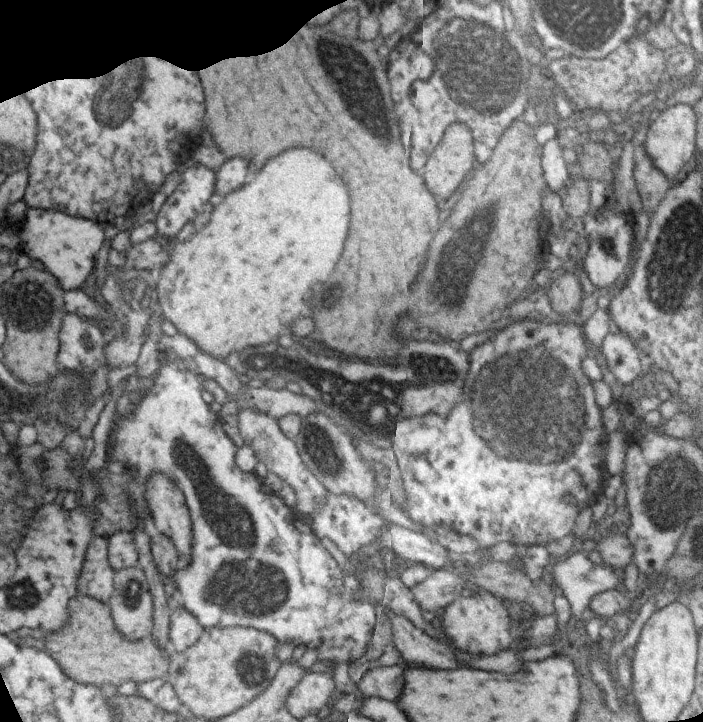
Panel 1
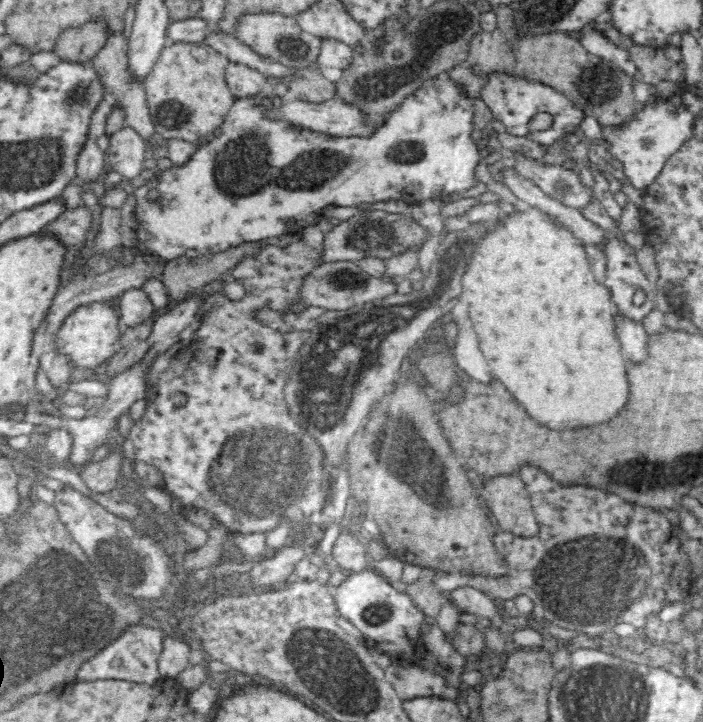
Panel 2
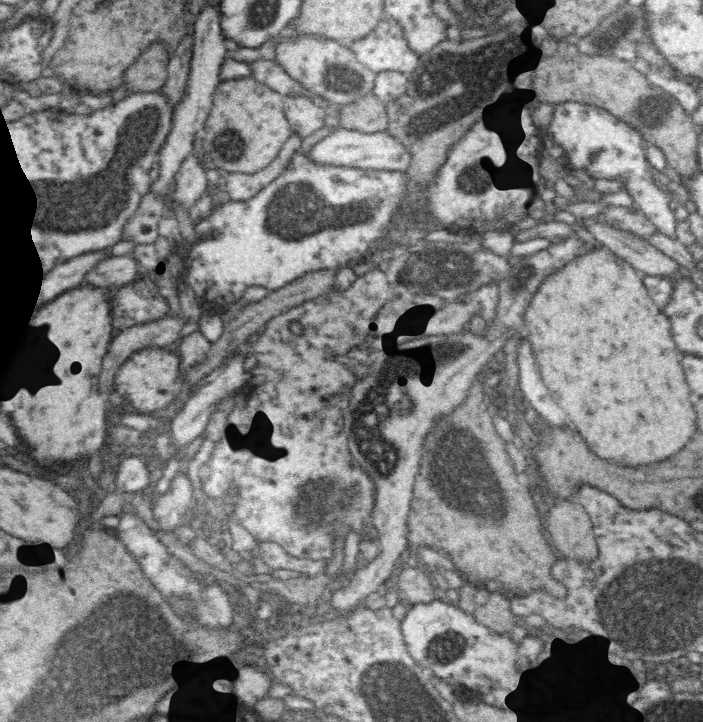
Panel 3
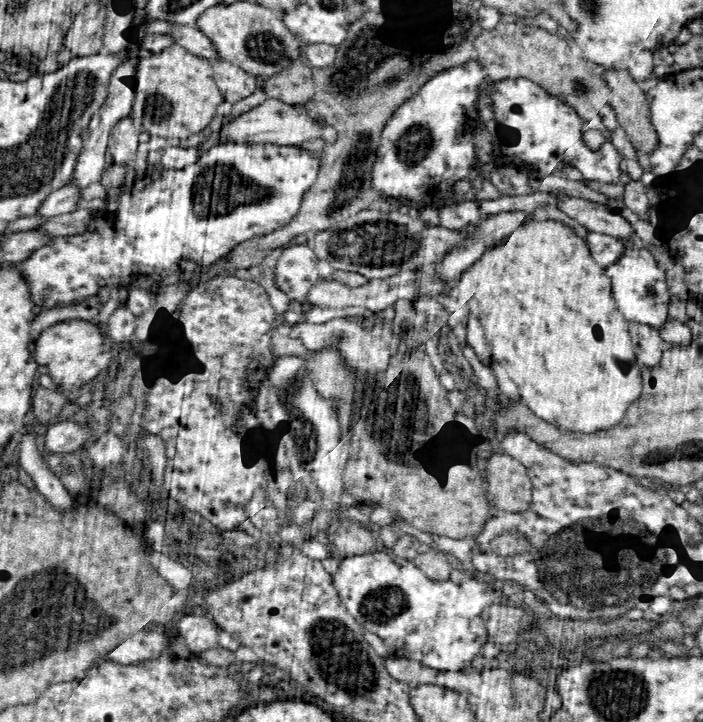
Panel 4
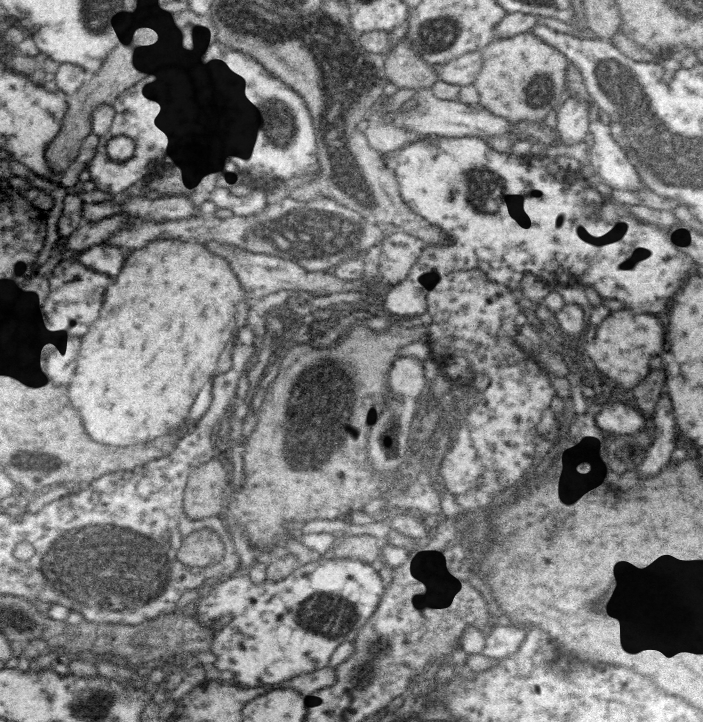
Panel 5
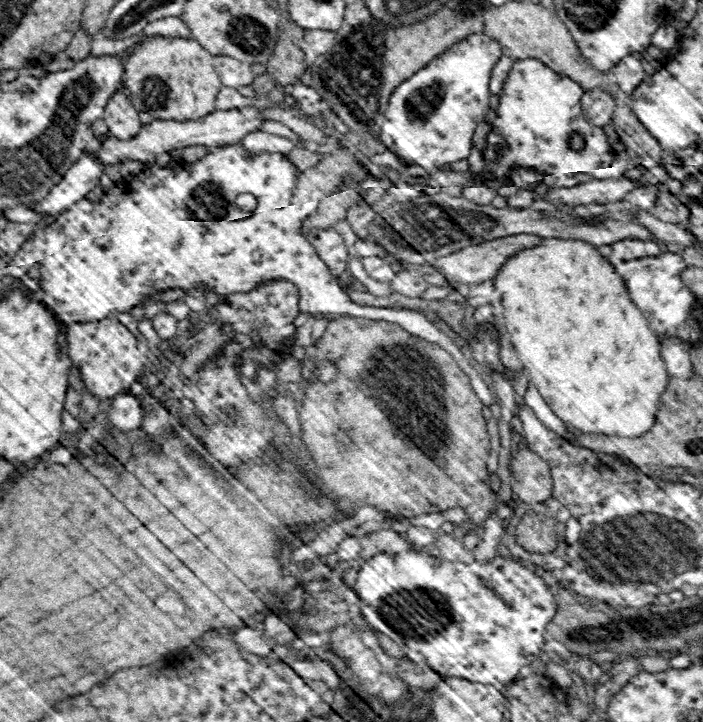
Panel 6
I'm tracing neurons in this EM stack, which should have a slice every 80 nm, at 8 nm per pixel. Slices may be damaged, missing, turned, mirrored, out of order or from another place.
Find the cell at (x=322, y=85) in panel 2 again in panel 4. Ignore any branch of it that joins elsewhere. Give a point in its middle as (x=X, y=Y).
(x=294, y=85)

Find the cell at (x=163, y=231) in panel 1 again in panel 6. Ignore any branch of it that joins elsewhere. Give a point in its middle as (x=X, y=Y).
(x=656, y=285)

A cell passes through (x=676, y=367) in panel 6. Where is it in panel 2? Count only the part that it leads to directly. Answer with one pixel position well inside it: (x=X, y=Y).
(x=635, y=341)

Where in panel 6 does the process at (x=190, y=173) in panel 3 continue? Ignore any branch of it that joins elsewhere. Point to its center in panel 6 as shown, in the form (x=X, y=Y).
(x=122, y=117)

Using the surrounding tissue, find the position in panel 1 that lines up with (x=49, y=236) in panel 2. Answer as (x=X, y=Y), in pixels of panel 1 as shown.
(x=413, y=705)

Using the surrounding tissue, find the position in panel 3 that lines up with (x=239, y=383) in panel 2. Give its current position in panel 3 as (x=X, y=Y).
(x=304, y=420)

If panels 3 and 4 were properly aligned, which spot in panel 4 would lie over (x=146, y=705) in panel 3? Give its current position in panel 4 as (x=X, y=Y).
(x=68, y=675)

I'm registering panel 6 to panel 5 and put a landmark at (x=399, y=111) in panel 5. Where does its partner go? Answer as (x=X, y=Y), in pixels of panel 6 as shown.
(x=298, y=114)

